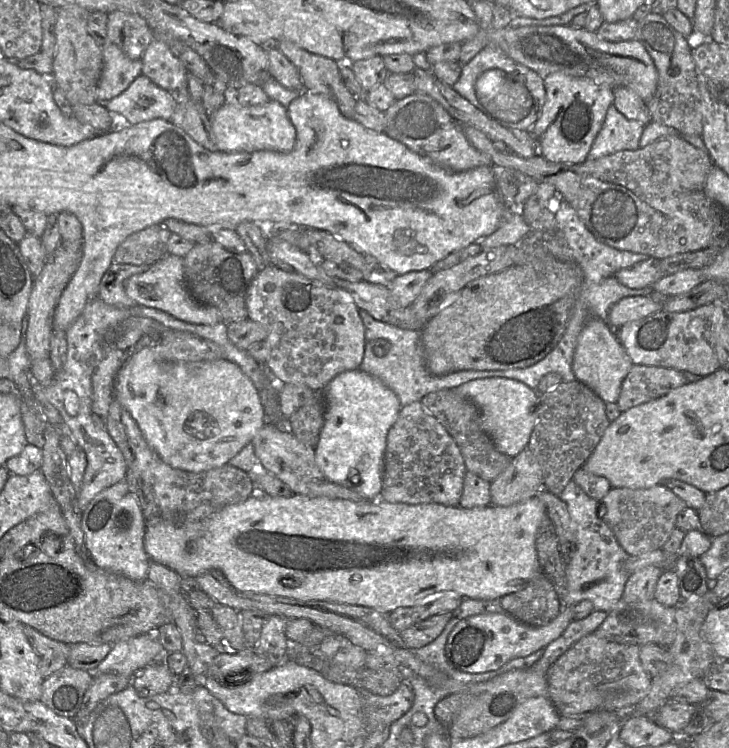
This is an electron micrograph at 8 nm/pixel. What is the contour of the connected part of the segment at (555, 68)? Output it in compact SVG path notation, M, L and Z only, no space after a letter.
M556 25L514 28L508 26L490 31L488 42L500 47L514 61L532 69L543 79L554 72L562 72L574 77L587 77L598 84L606 85L612 89L620 86L627 87L634 91L645 104L654 97L657 90L657 68L646 48L636 39L610 42L601 39L596 32L590 32L584 27L574 28L570 25Z

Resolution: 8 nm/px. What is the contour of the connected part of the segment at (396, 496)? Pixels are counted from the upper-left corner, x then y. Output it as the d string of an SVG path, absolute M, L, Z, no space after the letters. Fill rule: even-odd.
M421 401L402 406L399 416L387 436L380 499L390 503L406 503L411 505L435 503L446 506L458 506L466 472L464 458L454 438L423 407Z

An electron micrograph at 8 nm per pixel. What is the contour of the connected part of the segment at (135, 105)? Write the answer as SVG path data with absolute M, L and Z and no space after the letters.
M141 74L125 91L104 105L108 111L121 114L128 124L133 125L153 119L170 121L177 100L174 93Z

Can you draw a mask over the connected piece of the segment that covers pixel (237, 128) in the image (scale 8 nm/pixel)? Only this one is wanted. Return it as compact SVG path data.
M227 87L222 106L209 117L220 151L254 152L271 150L281 153L290 152L296 143L296 129L290 122L286 108L276 100L269 99L263 105L242 106L238 102L237 90Z

